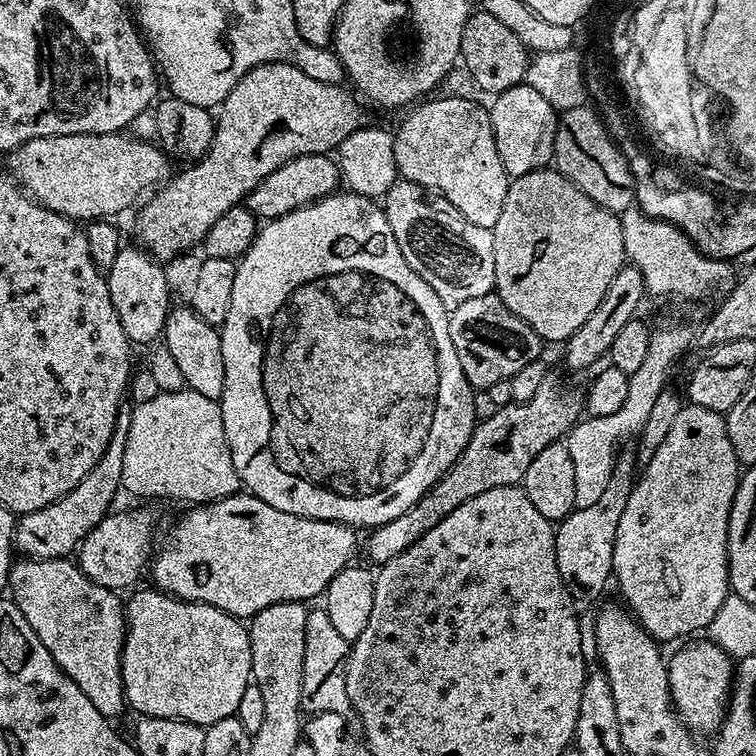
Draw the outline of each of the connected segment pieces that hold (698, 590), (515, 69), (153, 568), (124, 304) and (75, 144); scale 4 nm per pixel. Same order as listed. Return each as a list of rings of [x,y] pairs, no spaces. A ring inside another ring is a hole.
[[[685,403],[685,404],[684,404],[684,405],[683,405],[683,407],[681,407],[681,410],[680,410],[680,413],[679,413],[679,414],[678,414],[678,418],[674,418],[674,426],[670,426],[670,431],[668,431],[668,432],[667,432],[667,433],[666,433],[666,438],[665,438],[665,439],[663,439],[663,441],[662,441],[662,446],[658,446],[658,450],[654,450],[654,456],[653,456],[653,457],[652,457],[652,458],[651,458],[651,459],[650,459],[650,460],[649,460],[649,462],[648,462],[648,464],[645,464],[645,465],[643,465],[643,468],[642,468],[642,471],[641,471],[641,472],[640,472],[640,473],[639,473],[639,476],[638,476],[638,479],[637,479],[637,481],[636,481],[636,483],[635,483],[635,484],[633,484],[633,485],[632,485],[632,493],[631,493],[631,494],[630,494],[630,498],[626,498],[626,510],[622,510],[622,518],[621,518],[621,519],[619,519],[619,521],[618,521],[618,532],[617,532],[617,534],[616,534],[616,537],[615,537],[615,538],[614,538],[614,558],[613,558],[613,559],[612,559],[612,574],[613,574],[613,577],[614,577],[614,584],[617,584],[617,586],[618,586],[618,587],[620,587],[620,592],[621,592],[621,594],[622,594],[622,595],[624,595],[624,600],[625,600],[625,601],[624,601],[624,600],[623,600],[623,603],[624,603],[624,604],[625,604],[625,605],[627,605],[627,607],[628,607],[628,608],[629,608],[629,609],[630,609],[630,611],[631,611],[631,613],[632,613],[632,615],[633,615],[633,616],[635,616],[635,618],[636,618],[636,620],[637,620],[637,621],[638,621],[638,622],[639,622],[639,624],[640,624],[640,626],[641,626],[641,627],[642,627],[642,628],[644,628],[644,629],[646,629],[646,631],[647,631],[647,632],[649,632],[649,634],[651,634],[651,636],[652,636],[652,639],[653,639],[653,640],[655,640],[655,641],[657,641],[657,642],[665,642],[665,641],[664,641],[664,640],[676,640],[676,639],[678,639],[678,638],[679,638],[679,636],[688,636],[688,635],[689,635],[689,636],[688,636],[688,637],[691,637],[691,636],[692,636],[692,635],[693,635],[693,634],[696,634],[696,633],[692,633],[692,634],[691,634],[691,632],[696,632],[696,631],[698,631],[698,630],[699,630],[699,628],[700,628],[700,631],[701,631],[701,630],[704,630],[704,629],[707,629],[707,627],[708,627],[708,625],[709,625],[709,624],[711,624],[711,623],[712,623],[712,619],[713,619],[713,618],[714,618],[714,614],[718,614],[718,610],[719,610],[719,609],[720,609],[720,607],[721,607],[721,606],[722,606],[722,602],[723,602],[723,601],[724,601],[724,599],[726,599],[726,598],[727,598],[727,597],[728,597],[728,595],[729,595],[729,594],[730,594],[730,589],[729,589],[729,586],[728,586],[728,527],[729,527],[729,526],[730,526],[730,510],[731,510],[731,509],[732,509],[732,507],[733,507],[733,506],[734,506],[734,498],[735,498],[735,497],[736,497],[736,491],[737,491],[737,490],[738,490],[738,486],[739,486],[739,485],[740,485],[740,477],[741,477],[741,475],[742,475],[742,465],[741,465],[741,462],[740,462],[740,460],[739,460],[739,459],[738,459],[738,458],[737,458],[737,456],[736,456],[736,455],[735,455],[735,454],[734,454],[734,446],[733,446],[733,445],[732,445],[732,443],[731,443],[731,442],[730,442],[730,434],[729,434],[729,433],[728,433],[728,422],[727,422],[727,419],[725,419],[725,417],[724,417],[724,416],[723,416],[723,415],[721,415],[721,413],[718,413],[718,412],[715,412],[715,411],[714,411],[714,410],[706,410],[706,406],[698,406],[698,405],[697,405],[697,404],[690,404],[690,403]]]
[[[483,10],[473,11],[462,30],[460,60],[462,68],[472,75],[472,80],[484,92],[499,94],[510,90],[510,86],[525,83],[524,75],[530,59],[529,49],[525,48],[518,34],[507,28],[494,14]]]
[[[247,490],[235,492],[233,496],[216,500],[213,504],[197,504],[184,511],[188,512],[181,514],[180,521],[177,522],[176,529],[172,532],[172,537],[161,548],[159,545],[158,551],[150,561],[150,576],[152,572],[153,580],[151,583],[167,595],[176,596],[190,604],[209,604],[237,618],[254,617],[262,610],[266,610],[266,606],[274,606],[278,602],[294,602],[295,600],[309,602],[308,600],[314,599],[315,596],[316,599],[323,597],[328,583],[334,578],[334,574],[338,574],[343,568],[349,567],[353,563],[352,555],[358,552],[358,544],[356,548],[357,529],[329,520],[311,520],[310,518],[302,518],[298,514],[286,514],[286,510],[274,510],[274,506],[270,506],[270,502],[262,502],[262,498],[252,495]]]
[[[139,246],[131,247],[121,247],[114,264],[106,270],[110,302],[114,302],[118,322],[122,322],[122,330],[126,330],[129,342],[133,345],[151,346],[163,337],[168,321],[168,276],[160,269],[163,268],[161,261],[153,260]]]
[[[120,132],[34,138],[7,153],[6,160],[12,179],[33,200],[77,222],[116,218],[169,175],[170,163],[164,149],[155,143]]]

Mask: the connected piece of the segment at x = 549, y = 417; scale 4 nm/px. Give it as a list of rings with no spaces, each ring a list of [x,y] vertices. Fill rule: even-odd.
[[[550,374],[546,382],[538,386],[530,402],[513,402],[490,411],[492,413],[485,420],[483,417],[477,423],[470,442],[466,442],[462,454],[456,459],[454,466],[450,466],[448,473],[429,492],[422,494],[422,498],[418,498],[418,502],[414,502],[414,506],[410,506],[406,514],[398,514],[394,522],[386,522],[371,529],[369,536],[372,537],[365,548],[363,545],[362,552],[373,560],[373,565],[383,566],[414,546],[414,542],[418,542],[418,538],[422,538],[426,530],[434,530],[434,526],[438,526],[438,522],[442,522],[446,514],[458,510],[462,502],[478,498],[478,494],[486,494],[486,490],[519,485],[530,462],[534,462],[534,458],[538,458],[538,454],[542,454],[546,446],[567,437],[572,425],[581,419],[585,408],[586,396],[581,389],[579,392],[578,389],[563,384],[556,374]]]

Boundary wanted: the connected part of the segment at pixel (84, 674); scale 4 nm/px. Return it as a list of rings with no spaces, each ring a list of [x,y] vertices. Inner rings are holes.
[[[68,558],[17,559],[8,575],[8,588],[12,603],[22,610],[34,634],[42,638],[42,646],[50,650],[54,662],[94,702],[94,707],[109,718],[126,712],[120,669],[126,631],[125,601],[120,601],[113,589],[90,582]]]

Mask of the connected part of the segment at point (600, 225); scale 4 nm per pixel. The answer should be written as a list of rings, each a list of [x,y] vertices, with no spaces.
[[[551,167],[522,174],[509,183],[506,202],[502,202],[502,214],[492,229],[494,238],[495,295],[522,322],[526,322],[540,335],[541,341],[567,341],[568,337],[590,318],[594,310],[606,298],[606,292],[615,275],[626,265],[622,226],[615,212],[598,206],[574,182]]]

